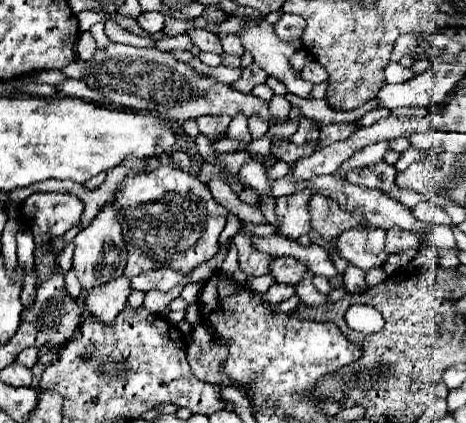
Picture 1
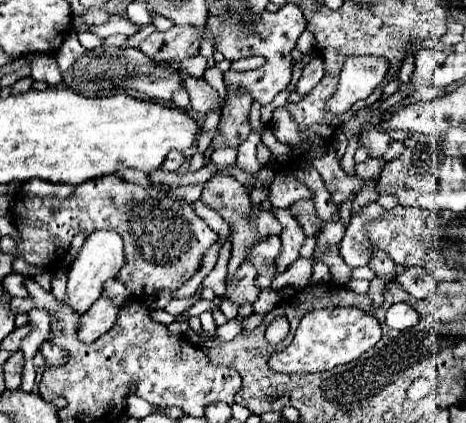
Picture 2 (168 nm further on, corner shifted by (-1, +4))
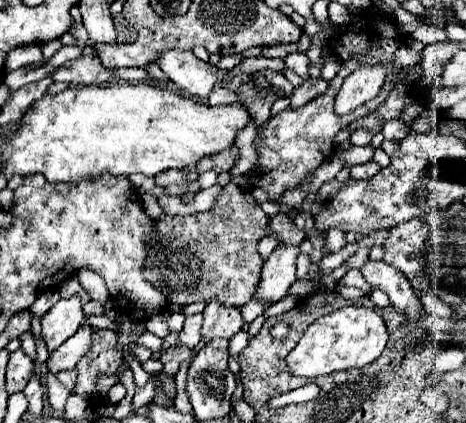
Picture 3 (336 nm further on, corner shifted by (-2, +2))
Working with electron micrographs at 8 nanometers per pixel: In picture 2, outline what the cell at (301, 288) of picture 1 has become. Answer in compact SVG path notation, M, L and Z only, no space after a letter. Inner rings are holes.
M341 218L339 221L323 222L321 231L317 237L316 250L320 254L326 248L339 244L345 234L345 225Z

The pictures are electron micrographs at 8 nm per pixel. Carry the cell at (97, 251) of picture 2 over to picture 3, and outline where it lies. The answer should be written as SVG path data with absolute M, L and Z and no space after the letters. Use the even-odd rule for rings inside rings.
M72 296L68 300L60 298L40 320L42 338L48 352L54 352L60 344L64 344L64 340L72 338L76 334L76 328L80 328L82 318L82 302L78 296Z

